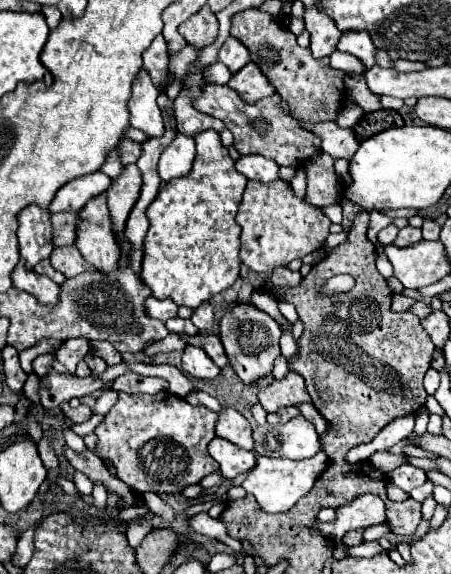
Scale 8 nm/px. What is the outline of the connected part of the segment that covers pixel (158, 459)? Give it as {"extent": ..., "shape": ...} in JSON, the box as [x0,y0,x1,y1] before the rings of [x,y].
{"extent":[94,393,218,495],"shape":[[[118,393],[116,405],[110,409],[110,413],[104,417],[104,421],[96,427],[96,449],[94,453],[102,459],[108,459],[114,467],[118,477],[132,485],[138,493],[172,493],[180,495],[188,485],[200,483],[206,475],[218,471],[216,461],[210,457],[206,445],[214,437],[214,425],[218,415],[202,405],[190,405],[186,399],[166,393],[156,395],[144,395],[144,393]]]}

